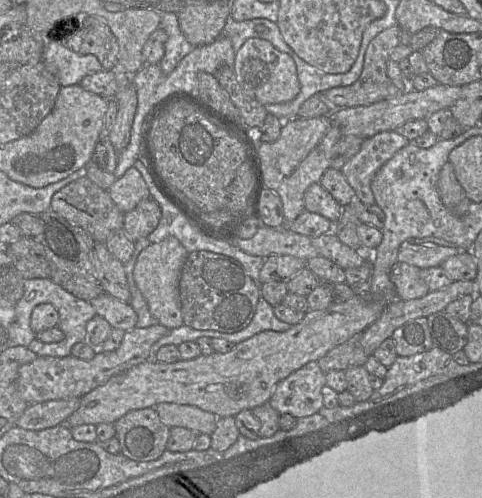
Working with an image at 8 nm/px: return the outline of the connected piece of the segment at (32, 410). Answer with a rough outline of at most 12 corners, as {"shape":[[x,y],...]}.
{"shape":[[81,398],[27,407],[16,426],[42,430],[65,423]]}

